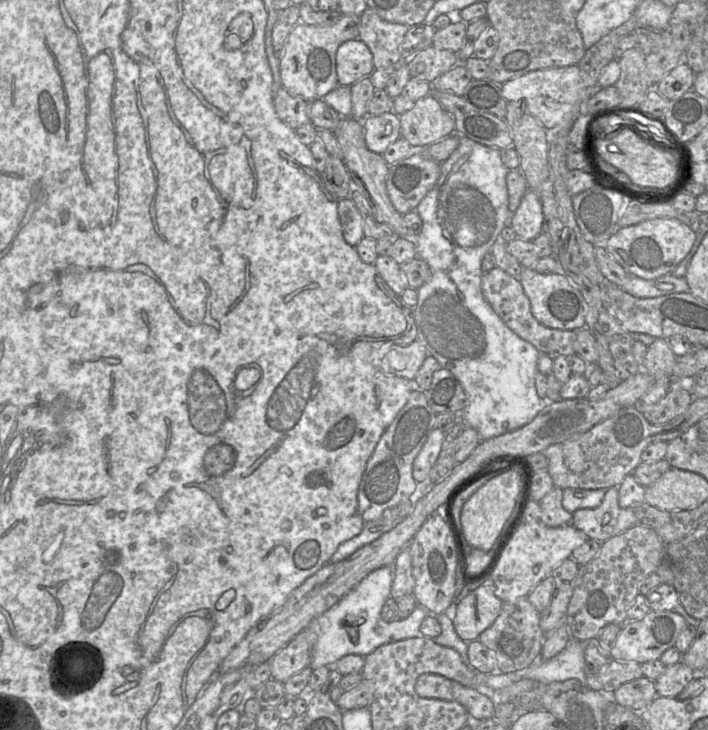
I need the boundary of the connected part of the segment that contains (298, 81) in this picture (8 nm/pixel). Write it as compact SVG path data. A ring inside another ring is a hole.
M341 15L332 25L309 25L299 22L285 41L280 58L282 87L291 96L307 102L322 99L339 86L336 72L336 54L339 46L351 39L359 38L361 19L357 15Z

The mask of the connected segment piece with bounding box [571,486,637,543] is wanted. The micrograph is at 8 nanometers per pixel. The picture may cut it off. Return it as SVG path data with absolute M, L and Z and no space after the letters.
M619 486L610 487L598 507L576 510L571 524L600 543L637 525L633 508L619 506L618 491Z

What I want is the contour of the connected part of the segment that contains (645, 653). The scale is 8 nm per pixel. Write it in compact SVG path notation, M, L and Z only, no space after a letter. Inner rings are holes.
M650 611L639 621L626 622L616 638L610 658L619 661L634 661L639 664L660 659L662 654L675 646L679 635L688 627L686 620L674 611Z

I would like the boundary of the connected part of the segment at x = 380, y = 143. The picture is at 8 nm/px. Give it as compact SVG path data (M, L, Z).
M391 111L381 115L367 115L361 120L369 150L383 154L390 144L401 137L399 116Z

